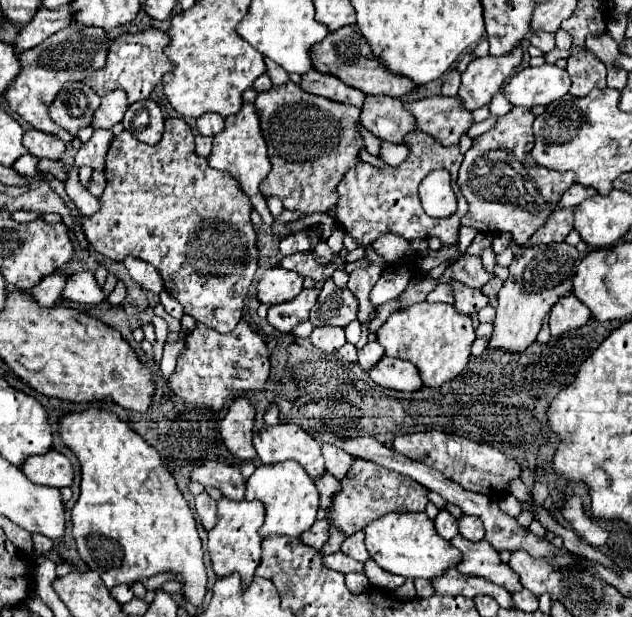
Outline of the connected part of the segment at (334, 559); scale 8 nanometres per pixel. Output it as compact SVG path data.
M343 552L323 556L321 562L323 562L325 568L331 568L331 570L337 570L337 572L343 572L343 574L347 574L347 572L363 572L363 564L353 560L353 558L347 558Z

